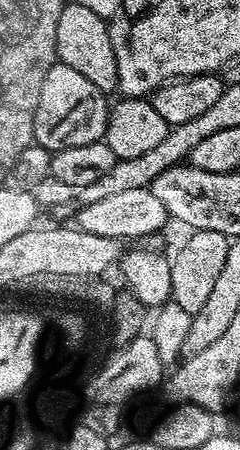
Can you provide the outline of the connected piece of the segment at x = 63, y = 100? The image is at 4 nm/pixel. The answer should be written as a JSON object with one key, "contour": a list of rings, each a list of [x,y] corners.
{"contour":[[[55,61],[40,84],[40,100],[34,117],[34,142],[48,151],[77,148],[80,144],[101,142],[106,137],[107,95],[76,68]]]}

